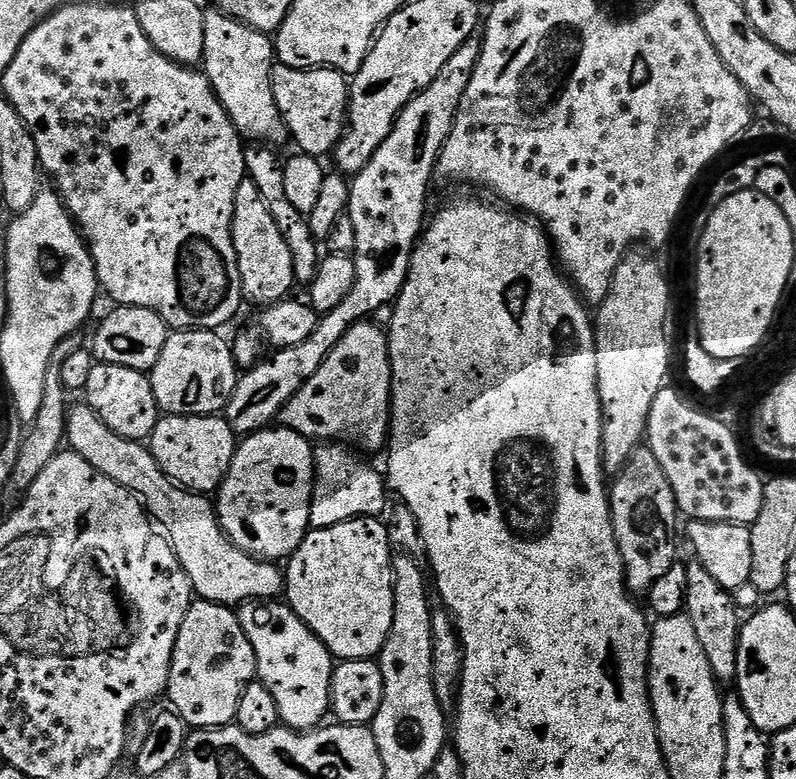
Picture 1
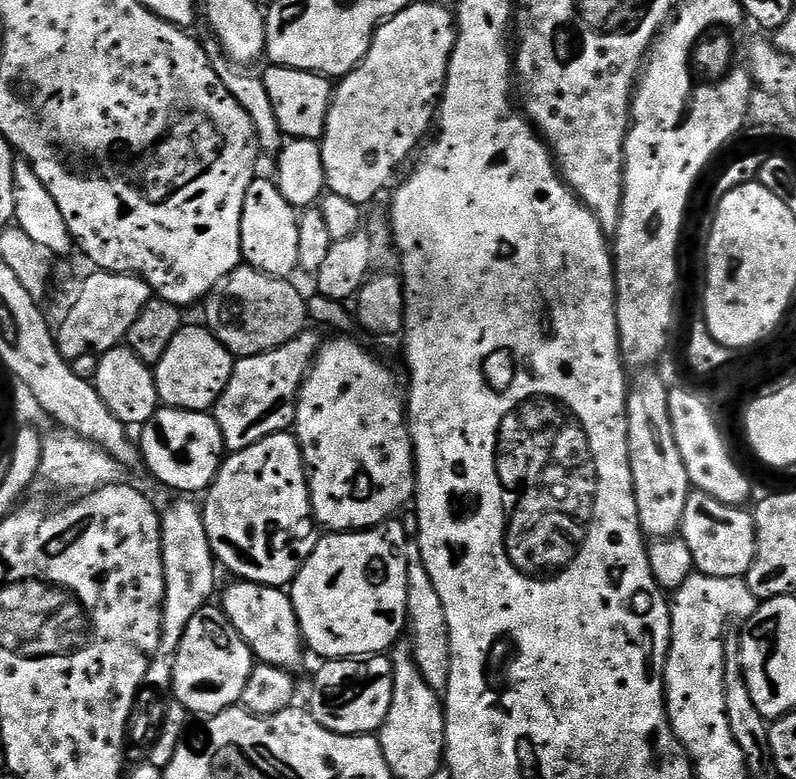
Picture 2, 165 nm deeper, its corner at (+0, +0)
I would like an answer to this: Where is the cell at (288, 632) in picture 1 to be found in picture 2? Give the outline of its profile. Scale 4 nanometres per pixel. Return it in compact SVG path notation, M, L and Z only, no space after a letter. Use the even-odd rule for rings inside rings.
M232 582L224 592L222 607L228 615L228 620L238 630L238 634L248 643L248 649L259 663L272 664L275 668L296 670L300 659L306 653L306 645L300 634L300 623L292 605L292 597L283 588L267 588L264 584L249 584L247 582Z

